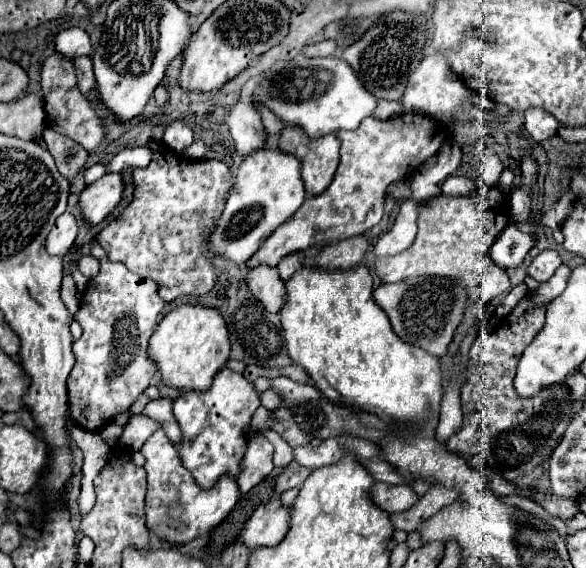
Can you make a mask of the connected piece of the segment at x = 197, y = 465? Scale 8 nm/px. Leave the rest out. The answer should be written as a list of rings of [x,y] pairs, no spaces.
[[[221,368],[209,390],[203,392],[181,392],[181,396],[173,404],[175,420],[183,432],[181,456],[185,468],[191,470],[197,484],[203,488],[211,488],[219,476],[239,474],[239,462],[245,454],[247,440],[243,436],[243,428],[251,422],[253,412],[259,408],[259,394],[251,382],[229,368]]]

